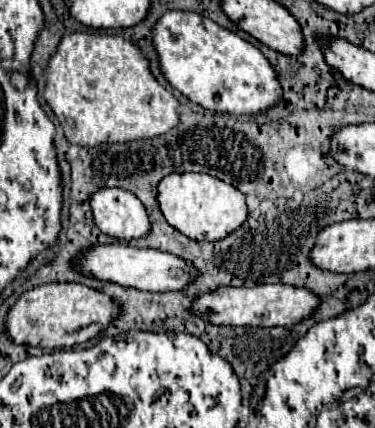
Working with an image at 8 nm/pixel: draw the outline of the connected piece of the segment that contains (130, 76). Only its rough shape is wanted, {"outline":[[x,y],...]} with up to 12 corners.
{"outline":[[65,34],[45,102],[69,144],[169,132],[177,98],[113,34]]}

